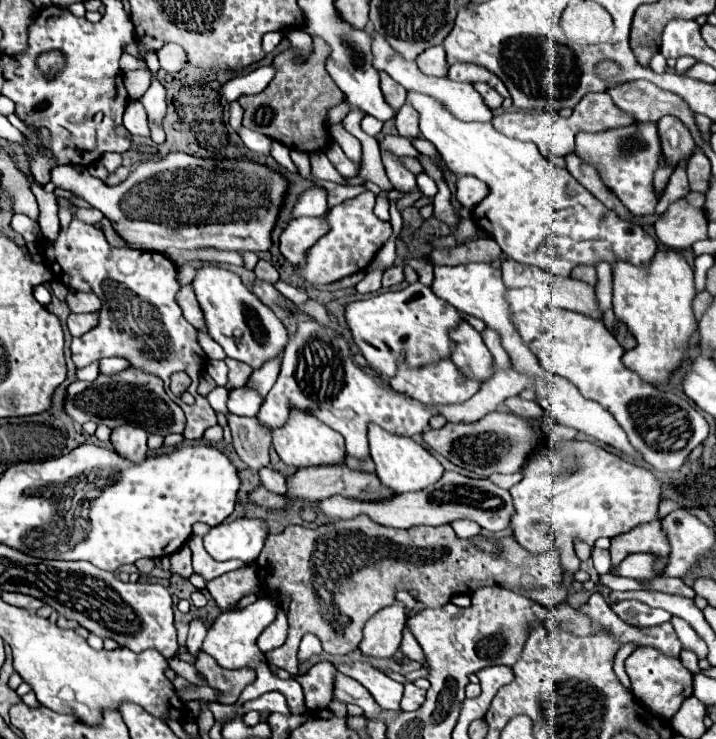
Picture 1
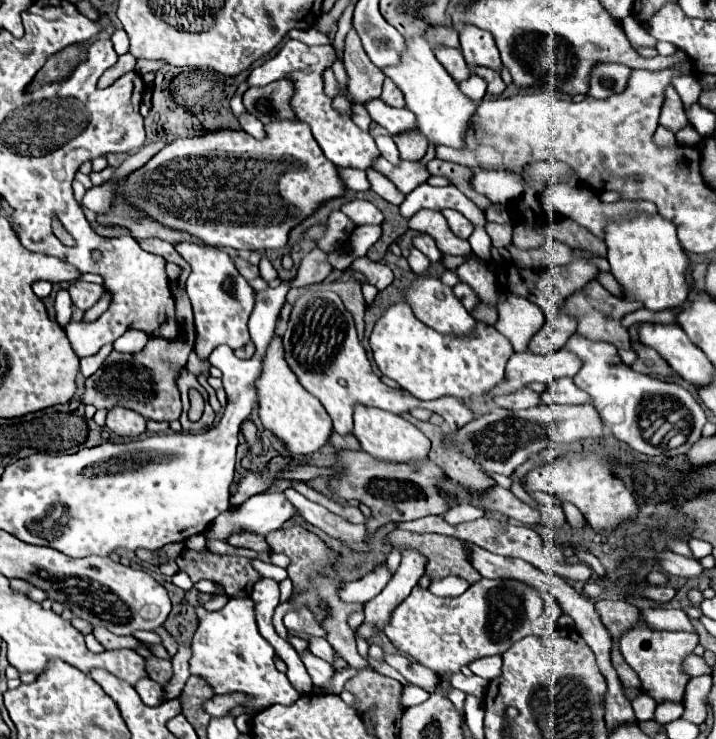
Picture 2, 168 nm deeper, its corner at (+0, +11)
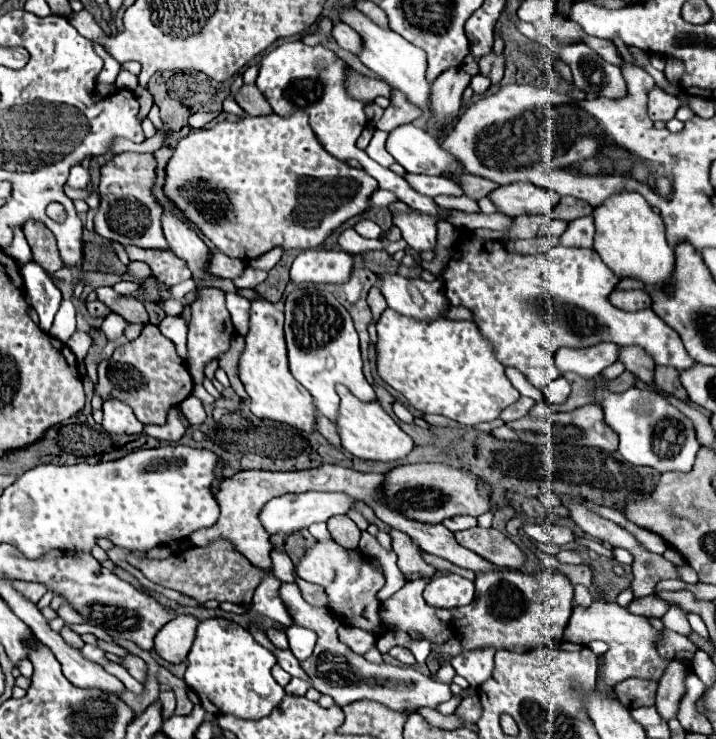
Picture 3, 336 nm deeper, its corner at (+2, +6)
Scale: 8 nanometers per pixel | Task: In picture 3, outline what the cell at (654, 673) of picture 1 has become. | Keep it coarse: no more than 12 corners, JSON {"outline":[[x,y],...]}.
{"outline":[[618,602],[574,606],[564,640],[602,640],[608,686],[660,680],[662,632]]}

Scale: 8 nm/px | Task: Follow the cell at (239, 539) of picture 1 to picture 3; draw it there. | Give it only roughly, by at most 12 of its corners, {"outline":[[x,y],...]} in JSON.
{"outline":[[338,492],[284,494],[266,502],[260,522],[270,534],[290,534],[354,500]]}

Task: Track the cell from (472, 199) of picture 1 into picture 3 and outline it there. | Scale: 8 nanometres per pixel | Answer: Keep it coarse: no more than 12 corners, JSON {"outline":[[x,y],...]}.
{"outline":[[532,184],[498,186],[488,194],[496,210],[548,216],[560,196]]}

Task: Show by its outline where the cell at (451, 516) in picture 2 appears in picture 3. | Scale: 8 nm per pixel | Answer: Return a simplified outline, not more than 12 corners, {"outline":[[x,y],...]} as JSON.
{"outline":[[472,516],[446,518],[444,524],[448,530],[474,528],[478,524]]}

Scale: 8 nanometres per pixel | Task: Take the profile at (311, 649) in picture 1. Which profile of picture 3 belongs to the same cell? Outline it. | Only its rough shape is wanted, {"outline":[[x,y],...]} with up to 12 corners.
{"outline":[[282,582],[296,626],[318,636],[304,660],[312,686],[338,706],[434,708],[450,684],[414,668],[370,664],[338,640],[340,620]]}

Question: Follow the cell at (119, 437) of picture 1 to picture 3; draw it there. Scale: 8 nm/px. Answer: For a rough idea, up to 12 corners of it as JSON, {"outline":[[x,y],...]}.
{"outline":[[106,400],[102,428],[108,434],[140,434],[130,406]]}

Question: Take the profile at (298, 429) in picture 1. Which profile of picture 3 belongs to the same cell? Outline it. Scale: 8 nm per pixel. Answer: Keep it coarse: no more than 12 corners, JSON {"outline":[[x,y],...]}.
{"outline":[[254,300],[240,356],[250,410],[312,434],[314,400],[290,374],[284,312]]}

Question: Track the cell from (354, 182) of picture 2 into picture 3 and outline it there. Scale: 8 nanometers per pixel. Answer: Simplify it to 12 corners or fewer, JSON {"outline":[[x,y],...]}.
{"outline":[[378,188],[372,192],[372,206],[388,206],[398,200],[392,192]]}

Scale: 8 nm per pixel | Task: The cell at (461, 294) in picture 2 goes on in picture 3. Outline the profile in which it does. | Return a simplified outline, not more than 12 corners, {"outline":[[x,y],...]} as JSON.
{"outline":[[464,230],[452,306],[536,388],[554,354],[602,340],[696,364],[654,310],[608,302],[596,250],[532,256]]}

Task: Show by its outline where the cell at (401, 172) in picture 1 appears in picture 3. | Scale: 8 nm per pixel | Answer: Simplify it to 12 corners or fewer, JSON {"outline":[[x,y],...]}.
{"outline":[[376,130],[366,154],[388,168],[394,158],[386,152],[386,132]]}

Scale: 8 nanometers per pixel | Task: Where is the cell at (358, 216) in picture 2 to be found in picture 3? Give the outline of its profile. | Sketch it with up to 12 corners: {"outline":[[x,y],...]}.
{"outline":[[372,220],[356,222],[354,230],[364,238],[378,238],[380,226]]}

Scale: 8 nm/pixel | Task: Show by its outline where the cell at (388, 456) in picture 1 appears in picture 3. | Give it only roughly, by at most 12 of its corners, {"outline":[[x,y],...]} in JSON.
{"outline":[[336,388],[342,446],[356,458],[394,462],[414,440],[378,402]]}

